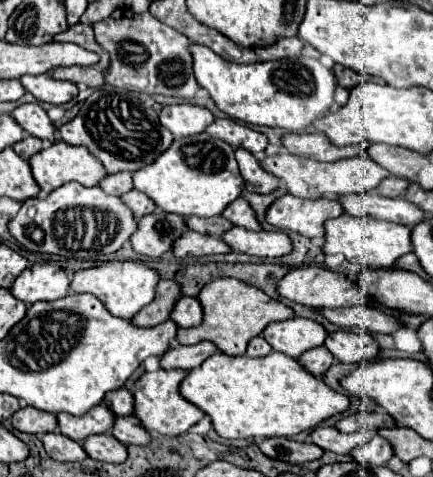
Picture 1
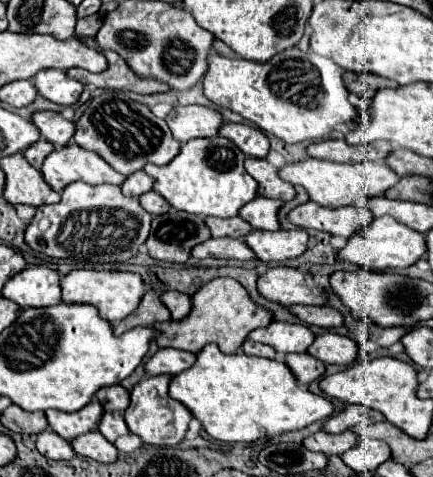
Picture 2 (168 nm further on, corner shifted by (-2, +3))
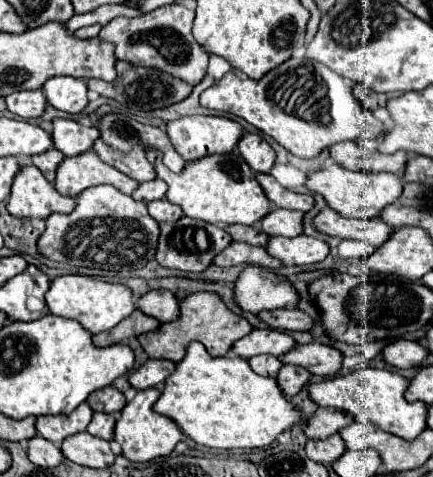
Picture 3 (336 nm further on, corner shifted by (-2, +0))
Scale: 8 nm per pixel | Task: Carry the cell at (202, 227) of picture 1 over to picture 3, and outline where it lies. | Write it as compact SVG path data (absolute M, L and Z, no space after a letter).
M231 224L225 228L227 234L235 240L235 242L245 242L251 246L263 246L267 244L269 236L265 232L261 232L257 226L239 226L239 224Z

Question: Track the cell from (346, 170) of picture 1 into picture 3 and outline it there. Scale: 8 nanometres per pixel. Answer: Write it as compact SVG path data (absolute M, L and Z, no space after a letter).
M331 164L329 168L307 174L305 188L313 194L321 194L325 198L327 206L333 208L335 212L339 212L341 216L375 218L387 204L393 204L401 196L403 182L401 182L401 176L397 176L393 172L377 172L377 174L351 172L339 164Z

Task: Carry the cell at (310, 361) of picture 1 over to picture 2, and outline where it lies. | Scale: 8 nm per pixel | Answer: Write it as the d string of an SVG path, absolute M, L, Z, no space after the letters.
M291 353L285 355L283 361L289 365L291 373L301 385L309 385L311 381L319 379L325 373L325 365L319 359L311 357L309 353Z

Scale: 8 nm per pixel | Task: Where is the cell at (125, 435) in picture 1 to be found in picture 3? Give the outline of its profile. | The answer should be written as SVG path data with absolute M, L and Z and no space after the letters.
M93 414L93 420L87 428L89 434L103 438L103 440L111 440L115 434L115 416L111 414Z

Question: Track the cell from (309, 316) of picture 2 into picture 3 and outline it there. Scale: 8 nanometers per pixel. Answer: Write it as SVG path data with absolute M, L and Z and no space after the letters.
M299 308L267 310L267 312L259 312L259 318L277 330L311 330L315 326L315 320Z

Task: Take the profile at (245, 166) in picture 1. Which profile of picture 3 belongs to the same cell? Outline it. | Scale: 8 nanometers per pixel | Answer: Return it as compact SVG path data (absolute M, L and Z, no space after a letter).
M257 174L255 176L257 182L261 184L261 188L265 190L267 198L279 206L279 208L287 208L287 210L299 210L299 212L307 212L313 206L313 194L299 194L293 190L283 188L271 174Z

